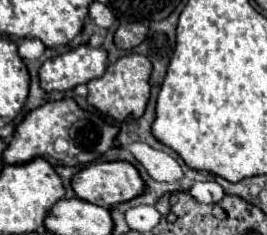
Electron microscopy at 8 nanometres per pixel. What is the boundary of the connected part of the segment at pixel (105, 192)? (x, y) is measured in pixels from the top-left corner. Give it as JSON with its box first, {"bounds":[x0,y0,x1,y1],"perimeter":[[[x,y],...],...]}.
{"bounds":[73,162,145,208],"perimeter":[[[101,162],[75,174],[73,190],[87,202],[111,208],[141,196],[145,182],[139,170],[129,162]]]}

